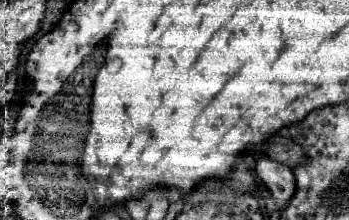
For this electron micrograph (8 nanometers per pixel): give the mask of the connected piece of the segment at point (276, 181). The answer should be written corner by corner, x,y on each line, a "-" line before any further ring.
258,158
256,160
256,176
264,182
264,186
272,192
274,200
280,204
286,204
294,194
294,176
288,166
270,160
270,158

